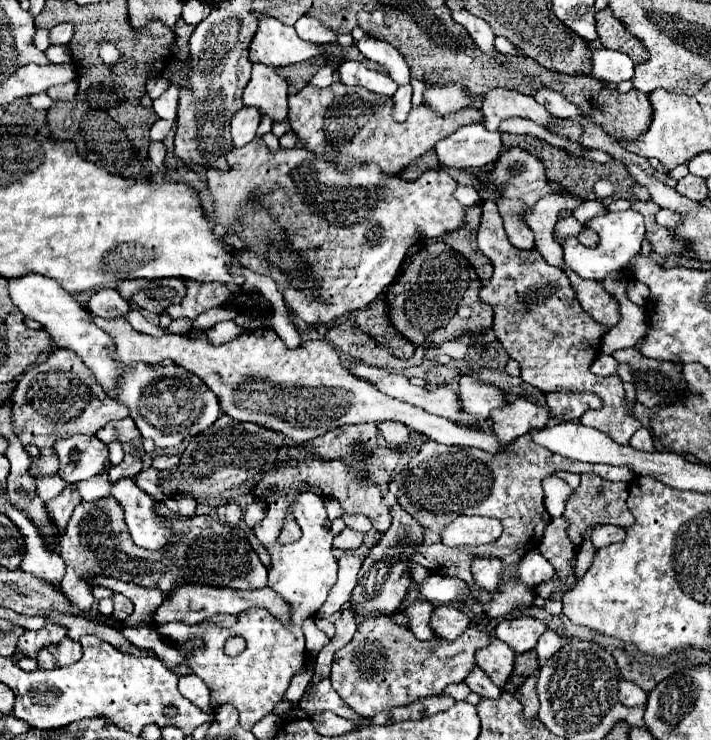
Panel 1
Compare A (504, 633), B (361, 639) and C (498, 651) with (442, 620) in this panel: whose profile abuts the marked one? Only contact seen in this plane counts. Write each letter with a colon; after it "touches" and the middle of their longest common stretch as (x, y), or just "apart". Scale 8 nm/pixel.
A: apart
B: touches (452, 639)
C: apart

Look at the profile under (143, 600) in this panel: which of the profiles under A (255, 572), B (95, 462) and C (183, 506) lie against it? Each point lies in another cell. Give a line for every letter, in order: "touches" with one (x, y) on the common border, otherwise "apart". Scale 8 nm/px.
A: touches (127, 582)
B: apart
C: apart

